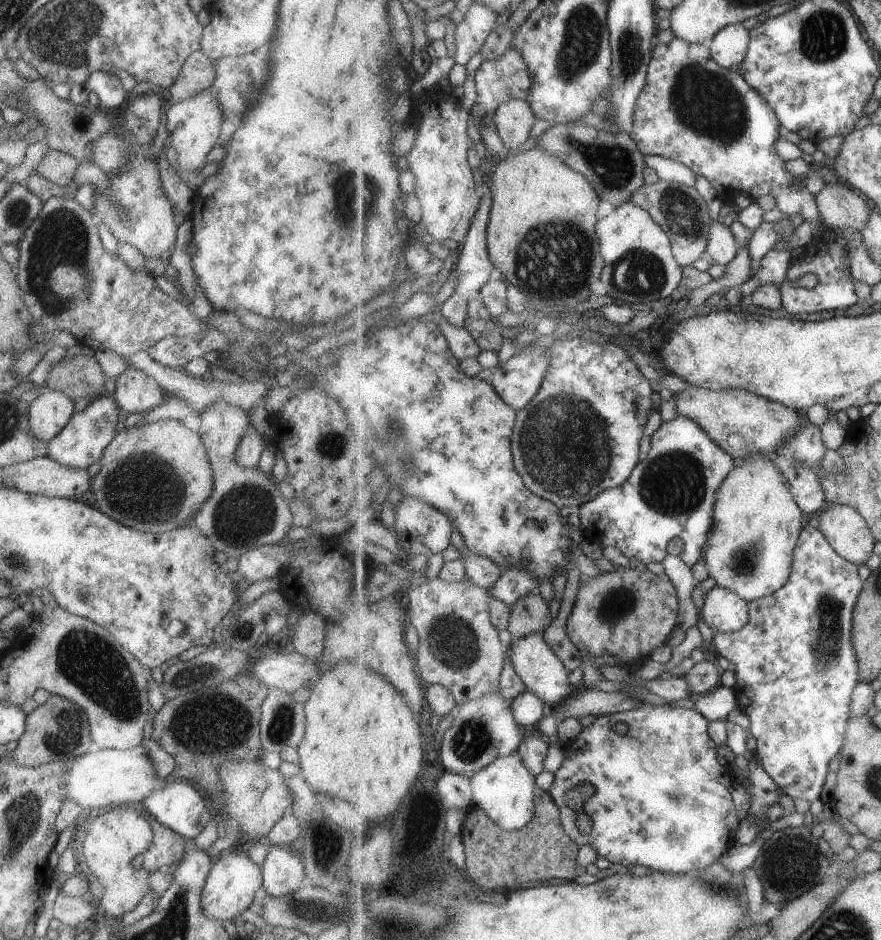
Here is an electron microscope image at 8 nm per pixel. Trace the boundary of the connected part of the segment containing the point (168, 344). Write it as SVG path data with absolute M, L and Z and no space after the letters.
M167 336L148 350L150 356L168 368L181 369L193 358L207 357L199 342L190 337Z

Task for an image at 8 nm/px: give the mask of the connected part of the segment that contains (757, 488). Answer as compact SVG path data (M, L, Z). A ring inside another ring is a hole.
M760 452L760 456L738 460L737 467L720 490L715 527L712 528L705 549L705 560L711 577L718 585L740 594L750 602L778 592L790 582L795 564L795 550L808 520L808 515L792 494L782 468L772 462L770 457L770 454Z

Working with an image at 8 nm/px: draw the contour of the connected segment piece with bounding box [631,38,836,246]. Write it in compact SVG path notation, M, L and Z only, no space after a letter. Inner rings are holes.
M674 38L674 40L667 45L656 45L646 88L644 88L644 92L642 92L638 104L636 104L635 127L634 132L631 132L632 138L636 143L638 143L638 146L640 146L640 150L642 150L645 155L672 158L672 160L678 160L678 162L688 164L690 168L694 169L696 174L704 176L715 187L717 187L722 197L724 194L732 194L732 196L740 196L740 194L744 194L754 200L761 196L772 194L772 196L776 196L776 200L778 200L777 213L801 214L806 221L812 224L814 237L820 238L820 240L824 240L824 242L828 242L828 244L832 246L832 244L836 242L836 234L834 234L834 230L832 230L823 219L818 197L814 196L814 194L810 192L810 188L807 187L806 183L802 188L798 188L798 184L800 184L800 182L798 182L798 176L794 176L794 174L786 168L788 164L786 164L786 160L782 160L782 156L780 156L780 152L778 152L778 148L776 148L776 142L778 142L778 139L780 138L780 130L783 130L783 126L782 122L780 122L780 118L778 118L778 114L776 114L776 110L774 110L774 106L764 98L764 94L760 94L760 92L758 92L758 90L756 90L756 88L746 80L745 75L740 72L739 69L724 68L723 65L721 65L713 56L709 44L690 44L688 40Z

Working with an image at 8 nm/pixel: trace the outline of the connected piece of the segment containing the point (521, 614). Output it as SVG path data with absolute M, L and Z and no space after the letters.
M543 593L528 594L520 598L516 604L510 606L512 610L512 620L510 620L509 631L516 638L530 636L540 630L548 630L552 621L548 621L550 616L550 604L544 598Z

